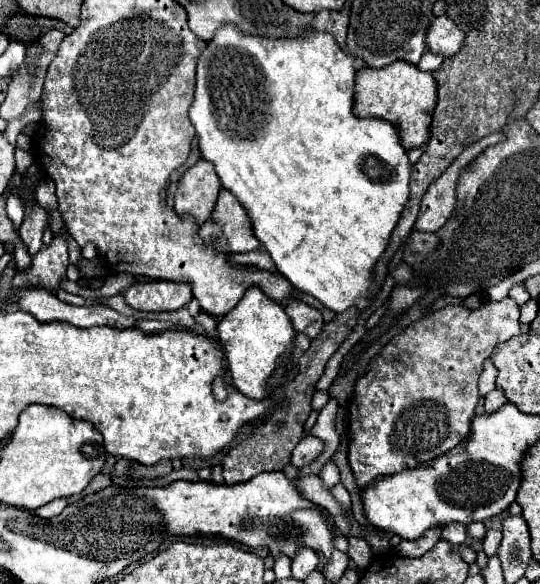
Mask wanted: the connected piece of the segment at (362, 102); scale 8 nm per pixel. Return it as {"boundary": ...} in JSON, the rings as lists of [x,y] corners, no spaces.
{"boundary":[[[398,59],[380,69],[362,67],[356,71],[354,81],[354,115],[390,121],[398,129],[400,141],[406,149],[420,147],[428,141],[428,127],[438,99],[432,71],[420,71],[416,65]]]}

